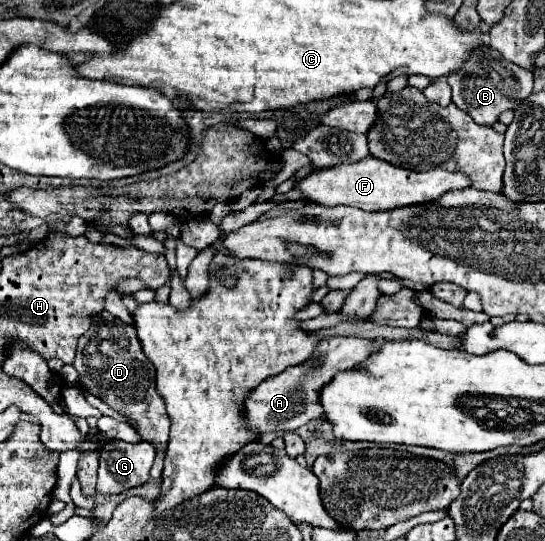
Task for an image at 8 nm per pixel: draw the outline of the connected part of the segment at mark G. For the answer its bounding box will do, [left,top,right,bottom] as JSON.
[99,439,155,493]

